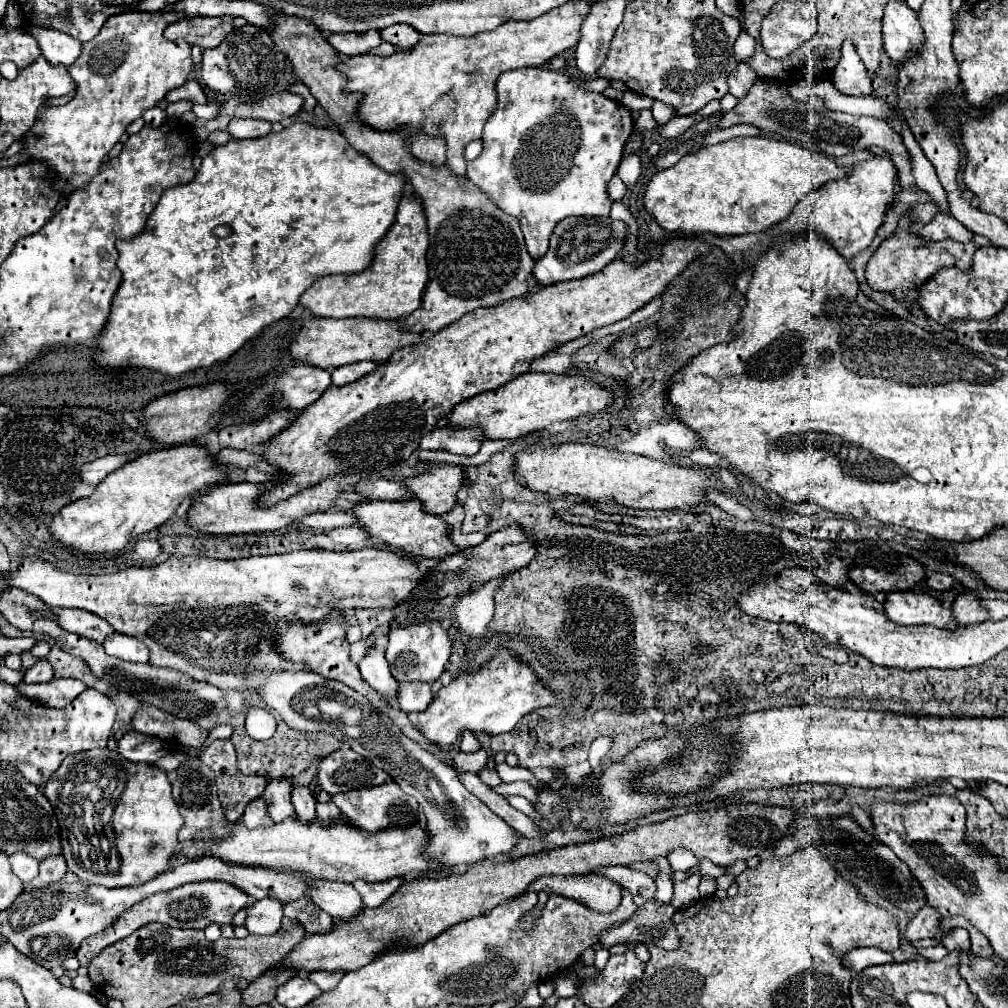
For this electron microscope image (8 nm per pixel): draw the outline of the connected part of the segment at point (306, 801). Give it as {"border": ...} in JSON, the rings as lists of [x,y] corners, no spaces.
{"border":[[[293,785],[291,799],[293,799],[293,805],[297,809],[297,817],[301,821],[313,821],[317,817],[315,815],[315,797],[313,797],[313,793],[307,787]]]}

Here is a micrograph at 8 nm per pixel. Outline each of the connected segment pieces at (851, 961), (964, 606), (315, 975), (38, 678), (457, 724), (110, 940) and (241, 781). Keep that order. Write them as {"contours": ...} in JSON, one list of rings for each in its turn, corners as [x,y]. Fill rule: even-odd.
{"contours":[[[[861,947],[861,949],[851,949],[845,957],[843,957],[845,965],[851,967],[853,971],[861,971],[865,967],[871,965],[883,965],[883,963],[891,963],[893,955],[883,951],[883,949],[873,949],[873,947]]],[[[963,593],[955,599],[953,615],[959,625],[973,625],[973,623],[983,623],[985,619],[989,619],[987,609],[981,607],[979,597],[973,593]]],[[[311,971],[307,977],[321,989],[321,991],[329,991],[329,989],[335,989],[337,983],[341,981],[341,977],[345,975],[345,971]]],[[[37,659],[37,663],[25,671],[25,683],[43,683],[51,679],[53,679],[53,669],[47,659]],[[41,665],[47,665],[47,669],[43,669]]],[[[499,647],[489,663],[481,665],[475,671],[463,671],[447,687],[441,687],[429,707],[425,711],[419,711],[417,717],[411,717],[411,721],[431,743],[449,747],[459,739],[463,729],[469,729],[473,733],[485,731],[491,735],[507,733],[529,711],[557,703],[557,693],[535,675],[529,663],[519,659],[507,647]]],[[[201,881],[201,883],[189,883],[185,887],[177,887],[173,891],[165,891],[165,893],[155,893],[153,897],[147,897],[145,901],[139,901],[137,905],[133,905],[133,909],[125,911],[121,917],[117,917],[117,921],[113,921],[113,925],[109,925],[109,929],[105,929],[105,933],[97,933],[97,937],[87,937],[81,947],[77,949],[77,957],[81,961],[81,965],[85,965],[87,961],[91,961],[97,953],[101,953],[101,949],[105,949],[107,945],[117,943],[119,939],[131,935],[133,931],[137,931],[139,927],[147,925],[147,923],[165,923],[171,927],[179,927],[179,929],[205,929],[211,921],[215,923],[233,923],[233,915],[249,905],[249,897],[237,889],[235,885],[229,883],[221,883],[221,881]]],[[[215,739],[203,751],[201,761],[205,765],[209,765],[215,773],[219,801],[221,801],[225,817],[233,823],[239,821],[245,805],[257,797],[261,797],[261,793],[265,791],[267,779],[261,775],[247,777],[237,771],[235,747],[229,739]],[[217,753],[223,753],[223,757],[219,759]]]]}

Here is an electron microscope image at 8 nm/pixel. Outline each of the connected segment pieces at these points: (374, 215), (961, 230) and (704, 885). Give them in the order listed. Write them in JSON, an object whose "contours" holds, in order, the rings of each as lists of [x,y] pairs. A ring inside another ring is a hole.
{"contours":[[[[293,123],[285,127],[281,133],[269,133],[259,139],[231,139],[227,145],[215,147],[201,163],[197,175],[187,185],[169,187],[163,191],[161,201],[157,203],[155,211],[149,215],[149,225],[137,237],[129,241],[117,241],[115,247],[119,251],[117,267],[121,271],[119,289],[113,295],[109,321],[105,323],[105,331],[97,337],[97,351],[93,355],[93,363],[97,369],[107,373],[123,373],[127,369],[149,369],[159,371],[163,375],[183,375],[187,371],[199,367],[211,367],[217,361],[229,359],[237,349],[241,349],[249,339],[257,337],[267,325],[291,315],[299,297],[305,289],[309,289],[319,277],[333,275],[333,273],[359,273],[369,267],[373,261],[373,247],[383,239],[389,227],[395,221],[399,199],[403,197],[405,179],[401,175],[391,175],[379,169],[373,161],[365,159],[363,153],[355,151],[347,145],[345,137],[335,127],[315,127],[309,123]],[[217,225],[229,225],[233,231],[231,235],[217,239],[213,237],[213,229]]],[[[935,215],[935,219],[927,225],[921,225],[917,229],[917,233],[923,237],[923,239],[929,239],[929,241],[943,241],[943,239],[953,239],[953,241],[971,241],[973,239],[973,233],[969,233],[969,229],[965,229],[955,217],[951,215]]],[[[711,877],[701,878],[698,889],[701,897],[708,897],[714,895],[717,890],[716,879]]]]}

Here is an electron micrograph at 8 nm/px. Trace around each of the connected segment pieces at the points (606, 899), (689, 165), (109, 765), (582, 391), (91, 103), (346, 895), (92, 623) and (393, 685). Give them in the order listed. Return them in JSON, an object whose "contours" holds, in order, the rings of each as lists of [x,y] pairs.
{"contours":[[[[595,873],[587,877],[541,877],[529,885],[529,891],[561,895],[599,913],[613,911],[621,901],[621,885]]],[[[735,137],[691,151],[677,165],[657,171],[647,183],[643,205],[669,233],[745,235],[777,225],[801,197],[839,177],[845,177],[845,169],[823,153],[769,137]]],[[[91,749],[91,751],[81,751],[75,755],[65,757],[65,761],[61,763],[61,767],[53,773],[53,777],[49,779],[47,787],[45,787],[45,797],[51,801],[55,813],[57,813],[57,823],[61,825],[61,849],[63,849],[63,857],[67,861],[67,867],[71,873],[75,873],[83,883],[87,885],[103,885],[103,887],[129,887],[129,885],[141,885],[145,881],[151,881],[153,877],[157,877],[159,873],[167,871],[169,867],[169,859],[173,857],[173,853],[177,851],[177,831],[183,825],[183,817],[179,815],[177,803],[171,797],[171,783],[165,775],[163,769],[159,769],[157,765],[149,765],[149,763],[131,763],[125,757],[121,757],[117,751],[109,751],[109,749]]],[[[529,371],[517,375],[509,385],[501,385],[501,389],[479,393],[477,397],[459,403],[451,411],[449,423],[457,427],[481,425],[487,439],[517,439],[527,433],[545,429],[555,421],[571,421],[583,415],[605,411],[609,405],[613,405],[613,401],[615,395],[589,377]]],[[[161,11],[161,13],[119,13],[105,21],[101,33],[91,41],[83,43],[81,55],[69,67],[73,81],[77,83],[75,97],[63,107],[43,109],[41,117],[35,121],[33,129],[21,139],[23,151],[43,159],[53,167],[61,181],[57,189],[63,193],[65,189],[83,189],[97,175],[99,165],[113,149],[113,145],[121,139],[127,125],[143,115],[143,111],[155,107],[171,89],[181,87],[187,81],[187,75],[193,69],[191,63],[191,45],[187,41],[167,41],[163,31],[167,25],[181,21],[185,13],[181,11]]],[[[301,875],[303,881],[307,881],[311,887],[309,897],[315,905],[319,905],[325,913],[329,913],[337,921],[349,921],[359,911],[363,911],[363,901],[353,885],[345,883],[331,883],[331,881],[315,881],[307,875]]],[[[53,609],[53,615],[65,631],[83,635],[87,639],[103,643],[103,639],[113,633],[113,627],[103,617],[97,617],[85,609]]],[[[369,647],[367,653],[359,659],[359,671],[363,679],[379,691],[389,703],[397,701],[397,681],[393,679],[389,671],[389,663],[385,659],[383,649],[379,647]]]]}

